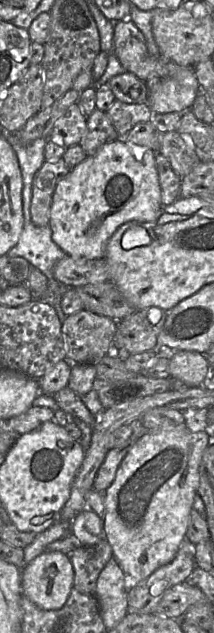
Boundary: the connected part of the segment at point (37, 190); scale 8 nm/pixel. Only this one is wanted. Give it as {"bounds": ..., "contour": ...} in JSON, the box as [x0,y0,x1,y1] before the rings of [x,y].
{"bounds":[30,159,71,227],"contour":[[[64,159],[51,163],[45,161],[35,173],[32,183],[30,214],[32,222],[39,227],[49,225],[52,197],[57,183],[71,171]]]}

